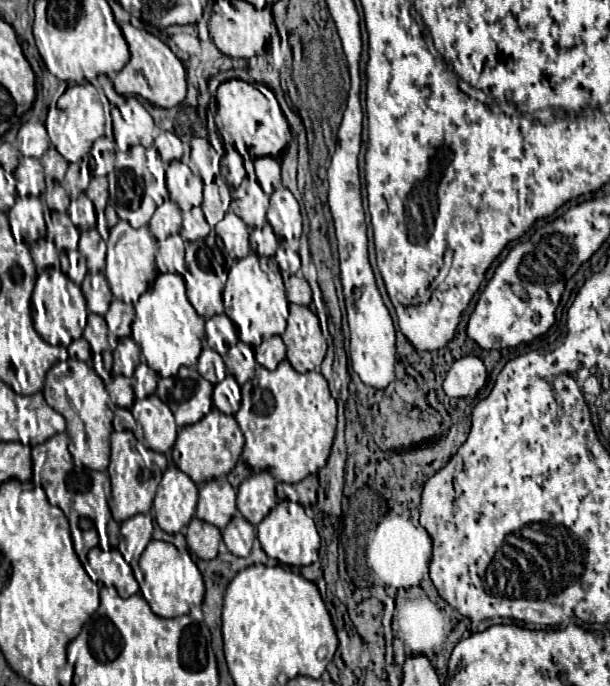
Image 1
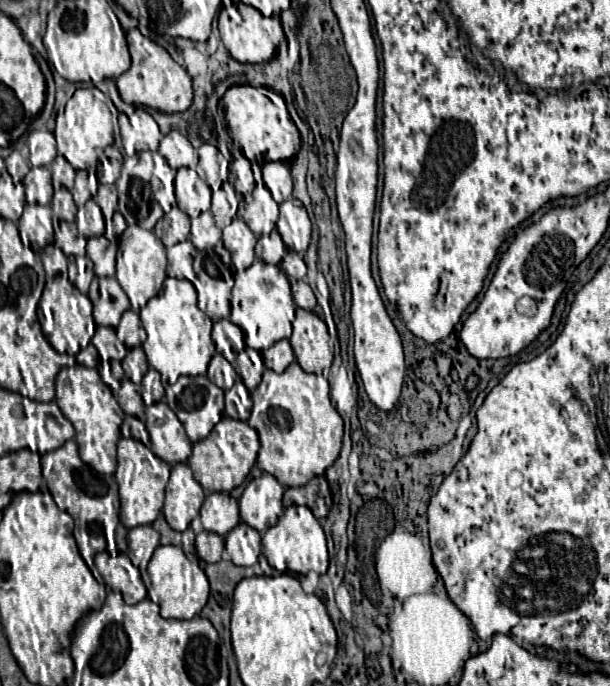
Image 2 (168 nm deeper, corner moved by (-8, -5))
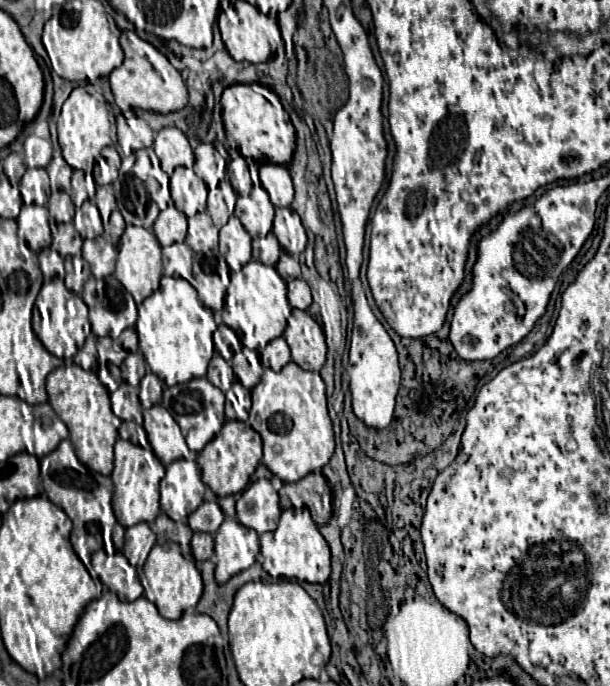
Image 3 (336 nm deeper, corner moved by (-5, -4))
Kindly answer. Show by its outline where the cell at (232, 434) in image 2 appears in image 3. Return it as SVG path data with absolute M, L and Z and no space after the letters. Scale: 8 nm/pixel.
M227 420L221 432L197 454L197 466L201 468L203 482L213 490L215 496L229 496L241 492L257 464L261 462L261 436L247 424L239 420Z

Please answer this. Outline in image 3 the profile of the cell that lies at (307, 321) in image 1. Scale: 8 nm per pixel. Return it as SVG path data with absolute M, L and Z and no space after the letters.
M292 309L283 338L291 348L291 360L297 366L311 372L321 370L327 352L325 334L305 310Z

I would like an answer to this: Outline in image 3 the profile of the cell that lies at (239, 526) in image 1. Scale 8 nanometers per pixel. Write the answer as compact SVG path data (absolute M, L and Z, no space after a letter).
M225 518L215 534L217 570L219 582L229 580L233 574L249 568L259 554L259 536L255 530L245 528L235 518Z

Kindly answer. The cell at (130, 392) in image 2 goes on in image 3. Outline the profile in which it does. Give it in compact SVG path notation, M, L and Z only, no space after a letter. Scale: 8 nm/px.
M121 382L119 388L111 394L111 406L121 420L135 420L138 425L143 424L143 406L139 400L139 390L129 386L127 382Z

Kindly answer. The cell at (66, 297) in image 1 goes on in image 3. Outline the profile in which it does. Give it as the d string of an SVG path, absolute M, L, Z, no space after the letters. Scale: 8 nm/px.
M54 278L43 284L33 306L33 330L43 346L57 358L73 358L87 336L91 334L88 308L80 296L67 289L64 281Z

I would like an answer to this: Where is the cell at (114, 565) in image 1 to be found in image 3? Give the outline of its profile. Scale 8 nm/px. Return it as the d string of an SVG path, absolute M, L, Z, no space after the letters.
M107 536L107 544L103 549L105 558L101 557L101 552L95 552L92 555L92 564L84 564L91 577L95 581L99 577L104 586L119 596L121 602L133 602L143 596L143 586L139 582L137 570L115 548L113 536Z

